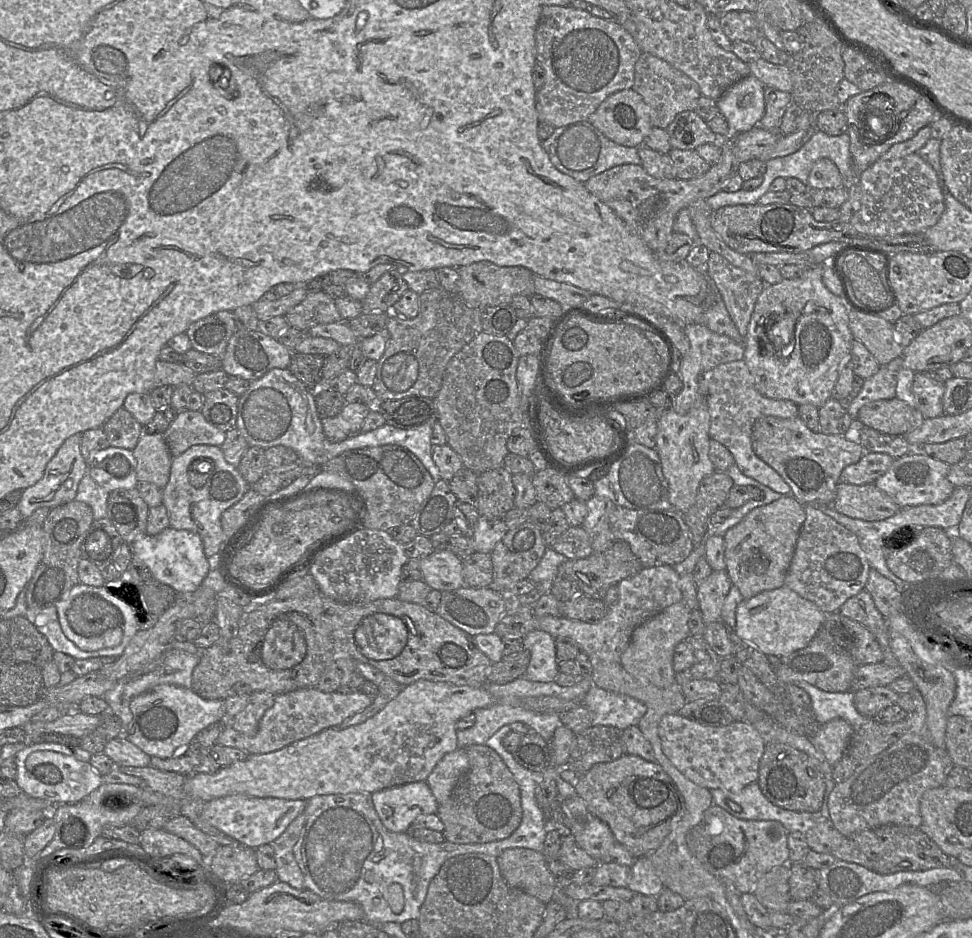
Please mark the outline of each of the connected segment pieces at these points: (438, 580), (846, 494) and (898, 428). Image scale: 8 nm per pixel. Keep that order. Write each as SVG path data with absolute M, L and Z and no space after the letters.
M448 549L434 551L419 560L423 581L433 590L453 591L465 585L462 561Z
M839 482L832 507L843 515L864 521L885 520L900 510L874 483L853 485Z
M894 397L876 400L862 406L856 421L885 435L904 436L918 427L923 418L919 411Z

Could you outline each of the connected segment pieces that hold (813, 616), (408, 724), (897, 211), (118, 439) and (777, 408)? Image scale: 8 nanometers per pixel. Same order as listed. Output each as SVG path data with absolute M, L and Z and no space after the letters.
M782 586L744 599L736 608L734 632L766 656L781 658L805 648L817 635L824 618L825 613L814 603Z
M419 680L408 686L404 686L397 697L389 702L380 712L373 717L367 719L363 723L350 726L348 728L328 728L318 734L312 735L306 739L294 742L278 751L266 754L248 755L248 757L241 761L235 762L227 767L220 767L214 774L194 773L191 776L186 776L187 779L183 785L183 799L195 800L201 799L204 802L211 801L216 798L230 796L234 794L244 794L258 798L281 798L287 800L309 800L315 796L328 794L348 794L348 793L374 793L388 788L398 787L405 784L425 781L430 775L436 764L448 753L458 749L457 743L457 722L468 714L473 713L480 708L488 707L491 704L491 697L484 686L457 686L445 682L433 682L429 680Z
M917 153L877 160L858 175L858 183L861 207L849 223L860 233L879 237L923 233L938 222L945 210L937 174Z
M120 407L102 428L107 436L109 446L133 450L145 427L124 407Z
M743 359L719 364L717 368L714 367L711 370L706 396L706 405L710 414L710 438L730 451L743 475L753 478L783 496L791 494L791 488L782 477L753 452L751 431L755 420L763 416L779 418L798 416L798 405L790 400L777 400L760 394L754 386L754 378Z

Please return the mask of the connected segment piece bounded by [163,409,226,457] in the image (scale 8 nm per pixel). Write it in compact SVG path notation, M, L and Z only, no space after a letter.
M181 410L163 433L164 439L173 457L179 456L195 445L213 445L220 447L226 433L209 424L201 411Z

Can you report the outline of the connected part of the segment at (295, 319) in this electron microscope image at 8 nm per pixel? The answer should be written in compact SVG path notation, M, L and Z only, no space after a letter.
M310 291L284 315L288 325L307 332L317 324L341 322L335 301L323 291Z

